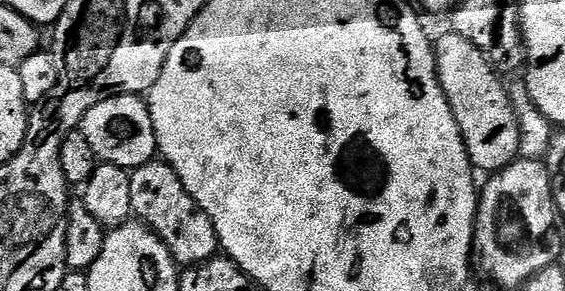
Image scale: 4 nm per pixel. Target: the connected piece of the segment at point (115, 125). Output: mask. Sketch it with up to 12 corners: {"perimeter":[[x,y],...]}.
{"perimeter":[[104,98],[81,129],[100,163],[130,172],[156,157],[151,108]]}

